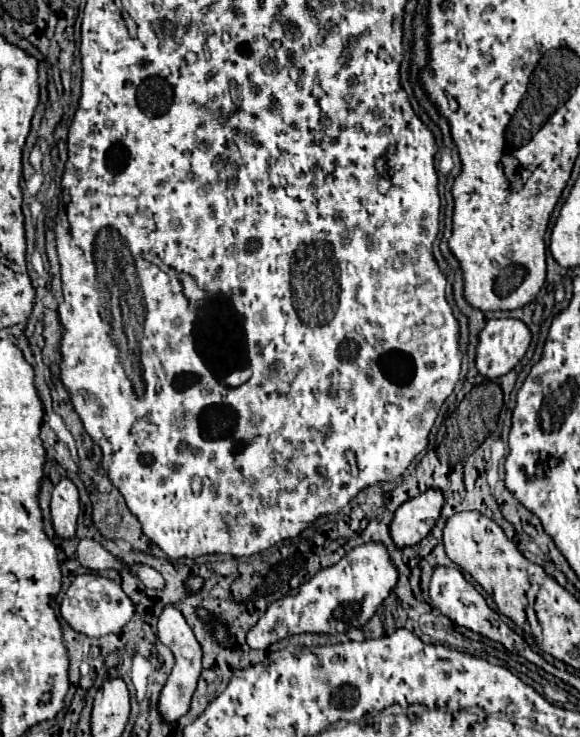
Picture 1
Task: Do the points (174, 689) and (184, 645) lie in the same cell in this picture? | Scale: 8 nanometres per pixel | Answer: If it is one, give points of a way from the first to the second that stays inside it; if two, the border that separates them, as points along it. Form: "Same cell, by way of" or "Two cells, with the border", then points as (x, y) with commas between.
Same cell, by way of (180, 660)

